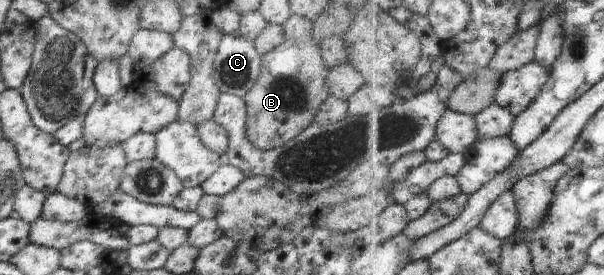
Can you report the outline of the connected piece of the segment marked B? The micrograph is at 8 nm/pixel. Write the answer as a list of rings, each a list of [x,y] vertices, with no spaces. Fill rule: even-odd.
[[[285,40],[278,48],[261,56],[262,68],[254,86],[243,96],[247,104],[247,137],[256,148],[269,151],[294,140],[302,134],[312,123],[320,104],[328,98],[326,90],[326,76],[328,70],[322,62],[320,50],[314,40],[295,41]]]

